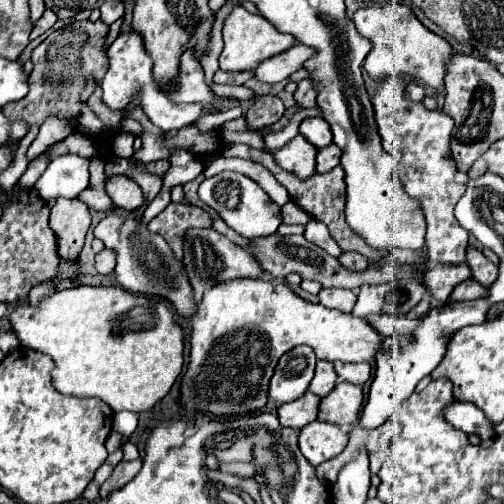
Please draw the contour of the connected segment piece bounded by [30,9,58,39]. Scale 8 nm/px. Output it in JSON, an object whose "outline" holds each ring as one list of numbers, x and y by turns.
{"outline":[[46,9,46,11,44,11,44,15,36,21,36,25,34,25,34,29,32,29,30,37,32,37,32,39,40,37,40,35,42,35,42,33,46,33,46,31,56,23,56,21,58,21,58,17,56,17,50,9]]}

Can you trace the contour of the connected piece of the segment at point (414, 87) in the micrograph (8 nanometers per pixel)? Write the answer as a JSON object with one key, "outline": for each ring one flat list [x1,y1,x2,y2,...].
{"outline":[[411,81,406,86,405,96,411,101,422,101,425,96,425,90,422,86]]}

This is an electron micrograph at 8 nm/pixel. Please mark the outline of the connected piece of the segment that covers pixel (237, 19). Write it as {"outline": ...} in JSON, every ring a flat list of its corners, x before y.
{"outline":[[236,5,230,15,224,19,224,27,222,27,222,37,224,37,224,49,220,53,220,69,224,71,252,71,256,69,256,65,260,65,260,61,282,53,284,49,294,45,294,37,280,33,272,23,261,15,248,13,244,7]]}

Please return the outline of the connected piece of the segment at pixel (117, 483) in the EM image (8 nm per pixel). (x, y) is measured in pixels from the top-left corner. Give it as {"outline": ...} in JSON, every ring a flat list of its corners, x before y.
{"outline":[[134,459,134,461,120,461,116,467,114,467,114,473,112,477,108,477,108,481,100,487,100,499,106,499,110,491,114,489,120,489,124,487,130,479,136,477,136,473,140,471,142,467,142,459]]}

